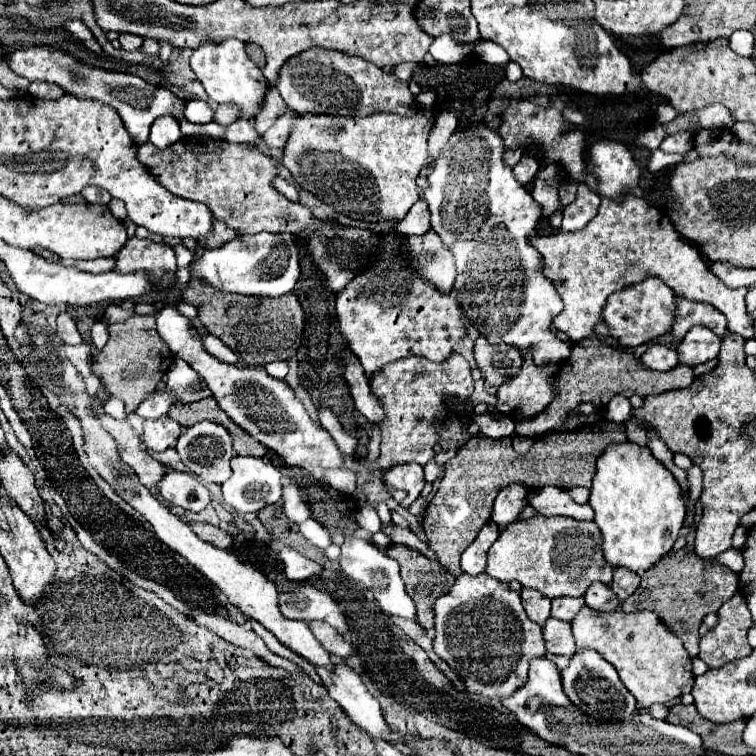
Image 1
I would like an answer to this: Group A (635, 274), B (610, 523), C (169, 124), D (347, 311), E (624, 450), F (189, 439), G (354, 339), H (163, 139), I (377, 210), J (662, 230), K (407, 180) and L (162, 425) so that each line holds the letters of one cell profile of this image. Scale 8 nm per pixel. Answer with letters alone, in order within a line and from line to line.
A J
B E
C H
D G
F
I K
L

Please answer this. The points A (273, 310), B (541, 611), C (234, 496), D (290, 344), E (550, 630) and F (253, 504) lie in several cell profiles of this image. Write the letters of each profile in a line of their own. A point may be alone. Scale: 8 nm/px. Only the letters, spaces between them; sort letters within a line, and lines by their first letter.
A D
B
C F
E

